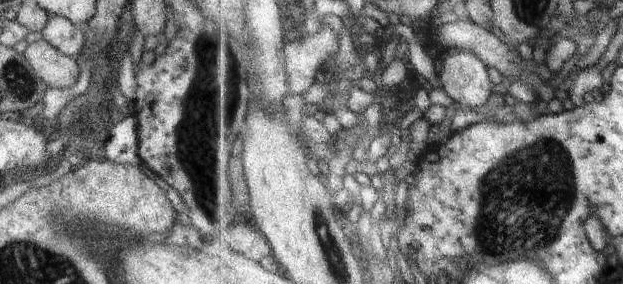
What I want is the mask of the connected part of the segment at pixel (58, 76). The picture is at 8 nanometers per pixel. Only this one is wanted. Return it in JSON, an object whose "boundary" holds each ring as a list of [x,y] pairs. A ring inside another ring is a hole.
{"boundary":[[[44,40],[28,45],[23,55],[47,89],[70,88],[79,78],[75,59],[63,55]]]}

